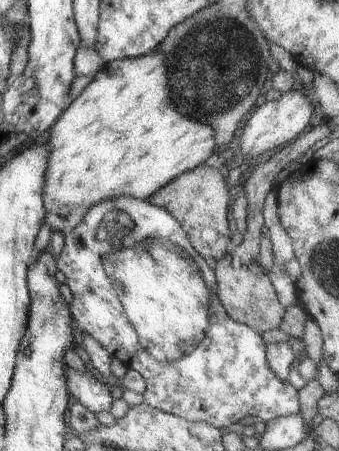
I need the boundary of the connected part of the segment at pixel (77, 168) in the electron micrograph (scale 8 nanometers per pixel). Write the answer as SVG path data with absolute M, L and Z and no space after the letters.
M154 51L136 58L107 62L94 74L90 85L69 103L68 109L52 124L49 141L48 171L44 185L44 223L53 232L70 232L86 215L92 205L112 197L128 195L146 200L181 173L204 164L214 152L212 125L186 117L172 103L171 83L166 77L166 57Z

